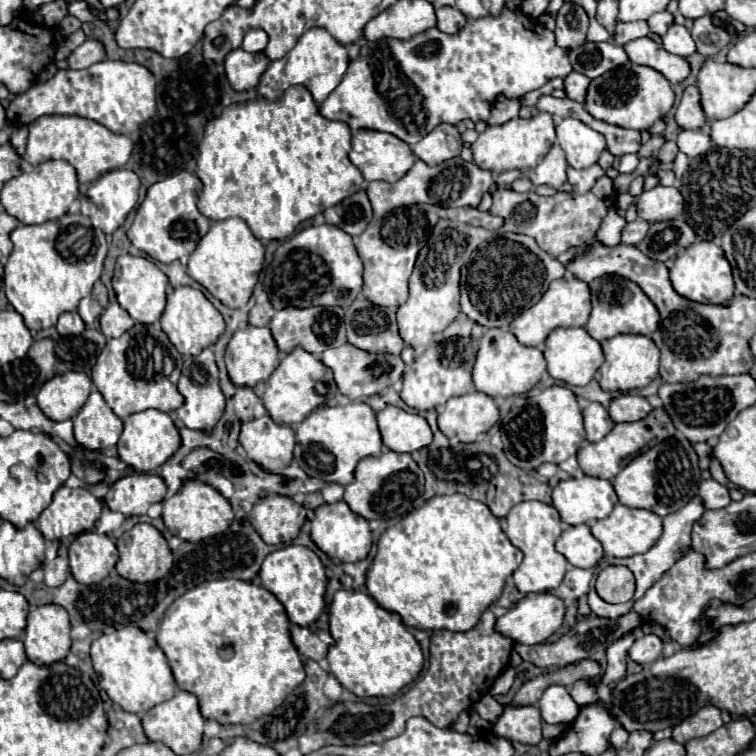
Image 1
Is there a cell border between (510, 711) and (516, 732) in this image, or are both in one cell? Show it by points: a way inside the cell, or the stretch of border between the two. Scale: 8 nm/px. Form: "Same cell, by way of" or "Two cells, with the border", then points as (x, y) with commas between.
Same cell, by way of (512, 722)

